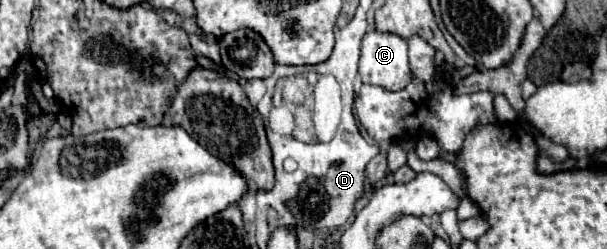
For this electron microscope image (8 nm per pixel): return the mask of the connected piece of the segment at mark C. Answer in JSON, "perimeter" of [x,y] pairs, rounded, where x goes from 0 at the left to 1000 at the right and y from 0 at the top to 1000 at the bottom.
{"perimeter":[[[610,108],[596,157],[590,293],[596,333],[623,341],[636,365],[662,365],[682,317],[669,165],[656,141],[623,133]]]}

